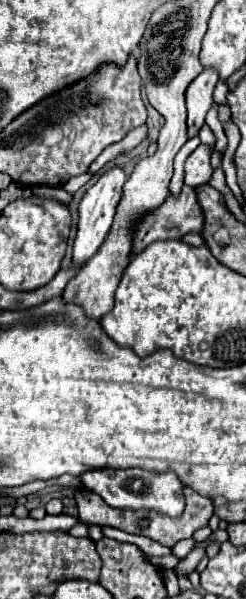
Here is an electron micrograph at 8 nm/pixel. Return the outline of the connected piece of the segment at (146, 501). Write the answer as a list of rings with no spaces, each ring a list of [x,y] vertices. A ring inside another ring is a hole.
[[[128,468],[128,470],[92,470],[80,476],[84,488],[100,494],[104,502],[112,508],[130,508],[130,510],[156,510],[170,518],[182,516],[186,508],[184,500],[184,486],[178,482],[176,474],[170,472],[148,472],[142,468]]]

